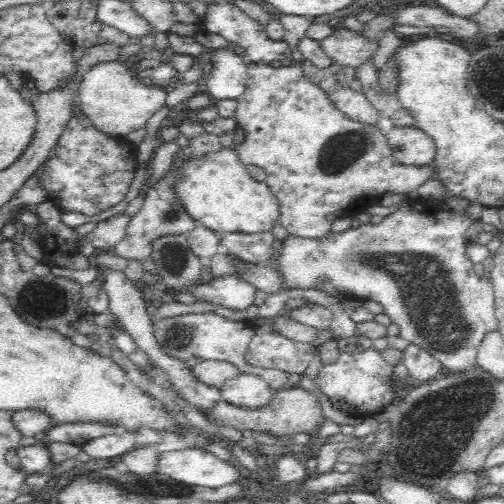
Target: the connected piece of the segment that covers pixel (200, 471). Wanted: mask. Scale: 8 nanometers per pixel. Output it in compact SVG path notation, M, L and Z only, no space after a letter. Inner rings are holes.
M202 446L159 454L155 472L182 484L220 488L240 478L239 467L223 462Z

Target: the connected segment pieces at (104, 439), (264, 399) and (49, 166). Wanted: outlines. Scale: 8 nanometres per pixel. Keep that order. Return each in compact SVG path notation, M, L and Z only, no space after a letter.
M117 428L113 434L100 436L84 443L81 450L92 460L110 460L127 454L134 448L134 435L132 432L125 432L122 428Z
M242 373L227 380L219 390L224 401L246 409L263 408L274 394L259 376Z
M76 114L70 118L38 175L47 200L62 213L75 212L88 217L122 202L137 171L137 162L134 152L130 154L116 139L96 131L88 119Z

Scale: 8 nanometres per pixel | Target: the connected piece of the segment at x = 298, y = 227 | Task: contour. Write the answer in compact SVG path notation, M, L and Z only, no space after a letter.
M250 63L247 87L236 101L233 119L245 136L245 140L238 145L238 157L246 166L264 169L264 181L278 202L278 221L292 236L326 236L331 231L330 224L336 218L357 216L359 212L378 203L384 193L413 195L416 188L436 177L430 165L413 167L396 161L385 133L378 127L350 120L340 112L328 95L304 75L302 63L292 63L290 66Z

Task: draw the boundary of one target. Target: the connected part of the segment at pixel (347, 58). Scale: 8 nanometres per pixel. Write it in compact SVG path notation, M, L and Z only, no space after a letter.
M336 27L330 36L318 41L318 46L335 65L356 69L373 57L378 42L368 41L356 31Z

